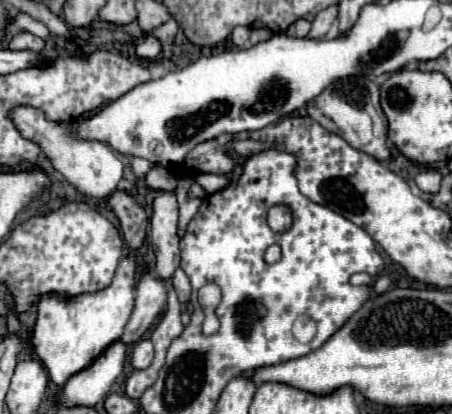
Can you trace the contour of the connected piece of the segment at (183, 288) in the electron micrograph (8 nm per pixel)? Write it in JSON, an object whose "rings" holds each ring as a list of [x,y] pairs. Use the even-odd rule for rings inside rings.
{"rings":[[[178,269],[178,271],[174,273],[174,277],[172,277],[172,285],[174,285],[176,293],[178,293],[180,303],[188,303],[190,293],[192,293],[192,287],[190,287],[190,281],[188,281],[188,277],[186,277],[186,273],[184,273],[182,269]]]}

